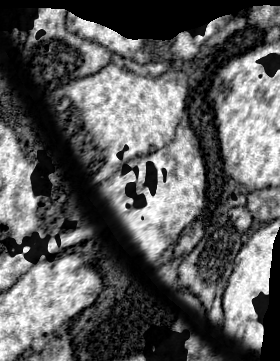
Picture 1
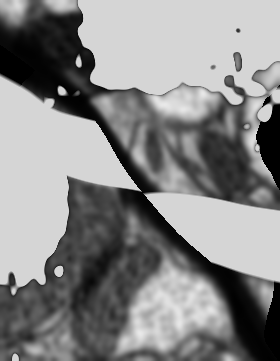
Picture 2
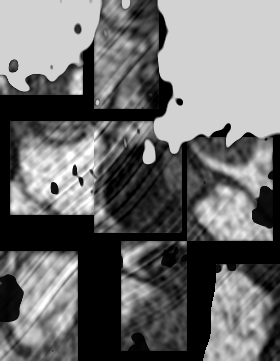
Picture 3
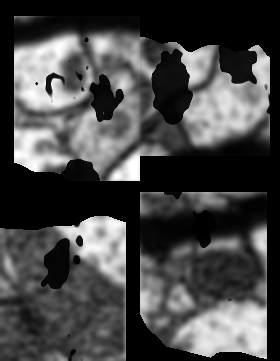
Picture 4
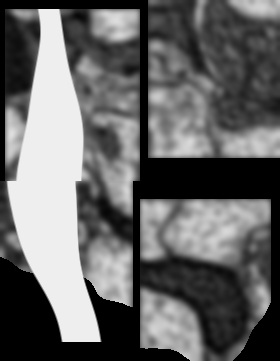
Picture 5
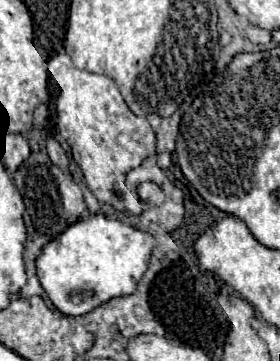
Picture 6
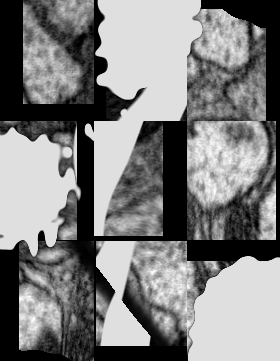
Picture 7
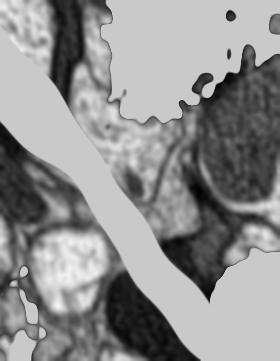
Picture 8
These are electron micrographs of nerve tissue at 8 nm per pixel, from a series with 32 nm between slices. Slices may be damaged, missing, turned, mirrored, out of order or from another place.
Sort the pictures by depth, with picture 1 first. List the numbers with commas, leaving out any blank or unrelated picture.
1, 3, 8, 2, 5, 7, 6, 4

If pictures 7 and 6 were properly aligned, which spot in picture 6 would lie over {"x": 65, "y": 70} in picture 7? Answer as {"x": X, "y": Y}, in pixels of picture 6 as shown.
{"x": 220, "y": 261}

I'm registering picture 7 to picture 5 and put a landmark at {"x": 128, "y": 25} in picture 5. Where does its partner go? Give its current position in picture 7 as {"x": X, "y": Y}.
{"x": 64, "y": 84}

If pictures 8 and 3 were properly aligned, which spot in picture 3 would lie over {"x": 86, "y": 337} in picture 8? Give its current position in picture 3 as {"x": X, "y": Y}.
{"x": 64, "y": 354}

